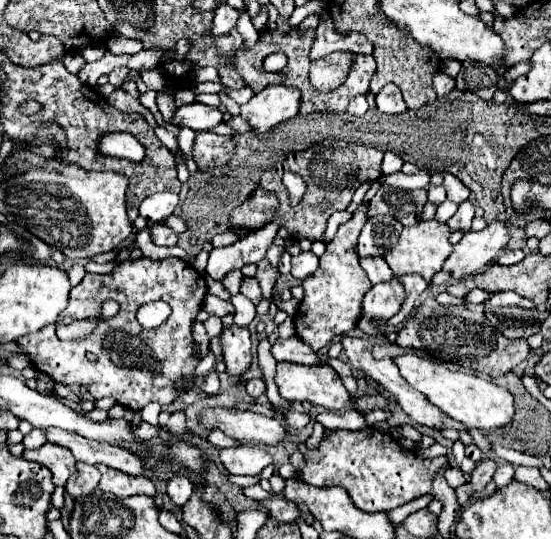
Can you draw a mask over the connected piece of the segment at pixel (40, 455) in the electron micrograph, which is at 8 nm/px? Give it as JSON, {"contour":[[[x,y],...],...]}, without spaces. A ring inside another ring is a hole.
{"contour":[[[46,443],[40,449],[32,449],[32,451],[26,449],[22,457],[48,467],[52,471],[52,481],[56,487],[64,487],[70,475],[76,471],[76,459],[72,451],[54,443]]]}

